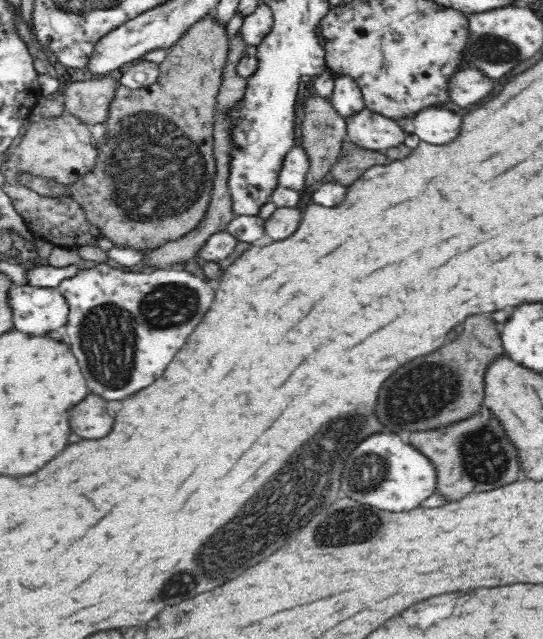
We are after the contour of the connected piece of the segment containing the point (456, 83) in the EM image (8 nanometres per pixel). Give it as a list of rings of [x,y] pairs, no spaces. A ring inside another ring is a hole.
[[[460,70],[449,80],[448,95],[454,104],[466,108],[492,96],[496,88],[498,82],[484,76],[480,70]]]

